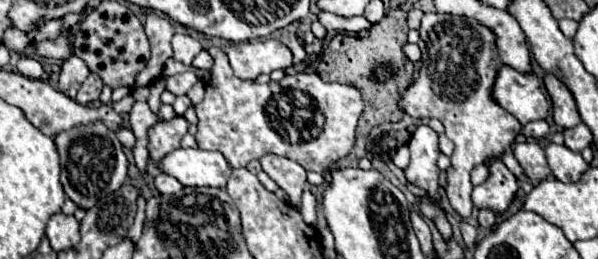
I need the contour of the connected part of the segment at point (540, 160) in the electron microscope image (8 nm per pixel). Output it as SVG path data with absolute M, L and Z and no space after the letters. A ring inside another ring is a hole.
M515 143L513 153L531 181L543 181L551 175L545 151L537 143Z

